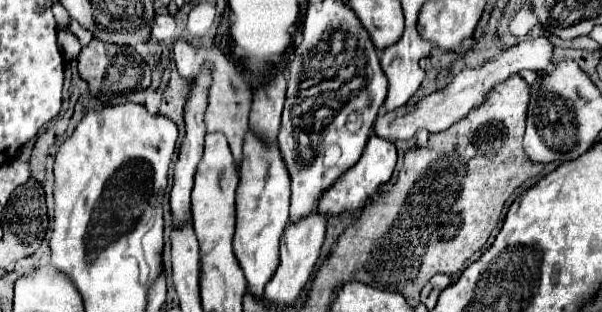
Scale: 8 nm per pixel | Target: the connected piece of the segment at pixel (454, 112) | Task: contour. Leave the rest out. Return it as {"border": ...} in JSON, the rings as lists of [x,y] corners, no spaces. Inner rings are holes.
{"border":[[[540,37],[540,39],[532,39],[532,41],[522,41],[522,43],[506,49],[506,51],[502,51],[498,57],[488,59],[480,67],[462,69],[452,79],[452,83],[448,83],[444,89],[438,89],[432,95],[424,97],[416,105],[406,105],[406,107],[400,107],[398,111],[390,111],[390,113],[380,115],[376,119],[376,123],[374,123],[374,133],[380,135],[380,137],[398,141],[398,139],[410,139],[410,137],[414,137],[414,133],[418,129],[424,129],[428,133],[438,133],[442,129],[448,129],[454,121],[462,119],[464,115],[468,115],[468,111],[476,109],[484,101],[484,95],[496,83],[504,81],[508,75],[514,75],[514,73],[518,73],[522,69],[546,71],[546,67],[550,65],[550,61],[552,61],[552,43],[548,39]]]}

